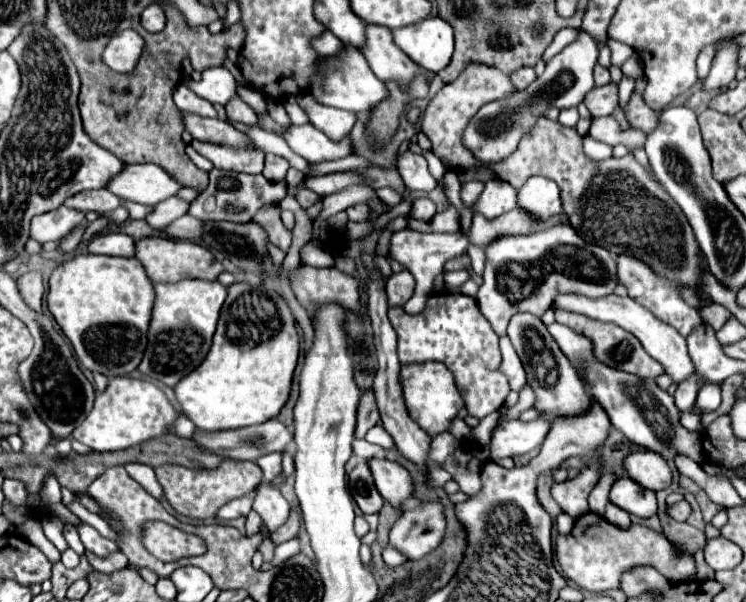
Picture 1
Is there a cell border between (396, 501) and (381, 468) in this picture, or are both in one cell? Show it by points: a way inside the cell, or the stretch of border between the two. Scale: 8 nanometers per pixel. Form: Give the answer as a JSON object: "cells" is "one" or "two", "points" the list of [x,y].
{"cells":"one","points":[[385,485]]}

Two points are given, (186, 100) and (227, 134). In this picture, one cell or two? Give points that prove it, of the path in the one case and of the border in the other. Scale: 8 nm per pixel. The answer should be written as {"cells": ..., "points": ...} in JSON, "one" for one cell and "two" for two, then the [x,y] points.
{"cells":"two","points":[[182,114],[195,114],[211,119],[218,118]]}

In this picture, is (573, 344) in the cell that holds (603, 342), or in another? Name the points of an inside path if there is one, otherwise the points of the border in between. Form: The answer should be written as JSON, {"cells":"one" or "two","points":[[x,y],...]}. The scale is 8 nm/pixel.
{"cells":"two","points":[[556,322],[566,325],[575,333],[590,339],[594,358],[599,363],[619,371],[638,375],[643,379],[655,380]]}

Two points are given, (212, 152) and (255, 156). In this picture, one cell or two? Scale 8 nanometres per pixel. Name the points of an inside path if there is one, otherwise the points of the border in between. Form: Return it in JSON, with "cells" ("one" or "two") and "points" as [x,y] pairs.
{"cells":"one","points":[[234,158]]}

